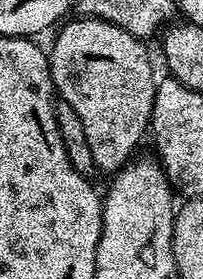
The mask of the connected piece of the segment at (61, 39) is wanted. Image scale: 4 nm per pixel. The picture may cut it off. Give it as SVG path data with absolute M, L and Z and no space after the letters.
M75 17L75 20L64 22L52 47L49 47L48 63L51 79L54 81L58 96L72 105L74 112L81 118L89 149L92 150L96 170L114 174L122 168L135 153L135 147L146 136L150 128L152 107L155 104L156 75L145 49L146 44L129 34L127 30L106 22L103 19Z

